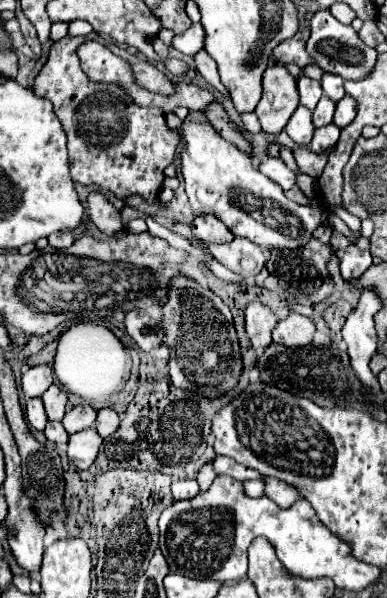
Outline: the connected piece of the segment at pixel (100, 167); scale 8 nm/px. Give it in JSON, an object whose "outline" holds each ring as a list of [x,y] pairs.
{"outline":[[[98,35],[86,37],[64,37],[52,43],[48,61],[40,69],[34,79],[32,91],[40,97],[48,97],[54,105],[54,113],[60,119],[64,133],[68,137],[68,155],[70,155],[70,175],[74,183],[100,187],[104,191],[114,193],[118,199],[126,199],[130,195],[140,195],[146,203],[154,203],[158,199],[158,189],[164,183],[164,169],[174,163],[178,155],[180,135],[166,125],[162,109],[146,109],[138,107],[132,97],[116,83],[92,83],[80,69],[80,61],[76,55],[76,47],[82,41],[100,39]]]}

